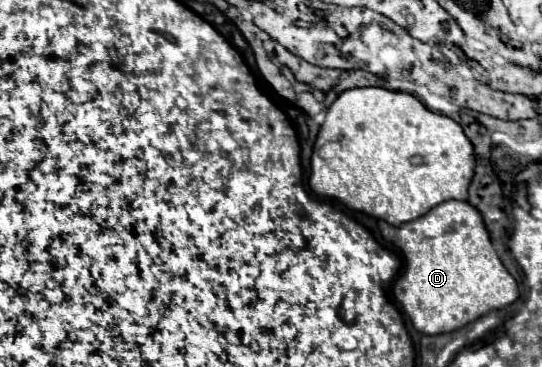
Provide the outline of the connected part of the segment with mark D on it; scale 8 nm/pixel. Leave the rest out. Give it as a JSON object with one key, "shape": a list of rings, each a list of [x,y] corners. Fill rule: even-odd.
{"shape":[[[455,199],[445,201],[433,207],[427,215],[403,223],[399,227],[391,227],[383,223],[383,237],[391,241],[395,247],[399,247],[405,257],[407,267],[405,273],[395,281],[393,293],[419,333],[439,335],[439,333],[457,331],[467,323],[479,319],[481,315],[511,305],[519,297],[517,283],[499,261],[481,213],[467,201],[455,201]]]}

